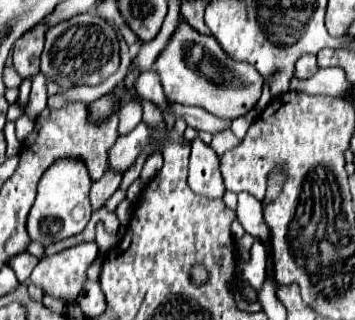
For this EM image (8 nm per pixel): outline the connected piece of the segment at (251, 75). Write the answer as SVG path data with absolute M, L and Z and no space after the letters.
M184 23L174 31L168 47L160 53L156 71L168 101L196 105L228 121L234 121L254 109L264 87L262 77L256 73L256 69L252 69L252 65L230 59L212 35L194 33L194 29Z

